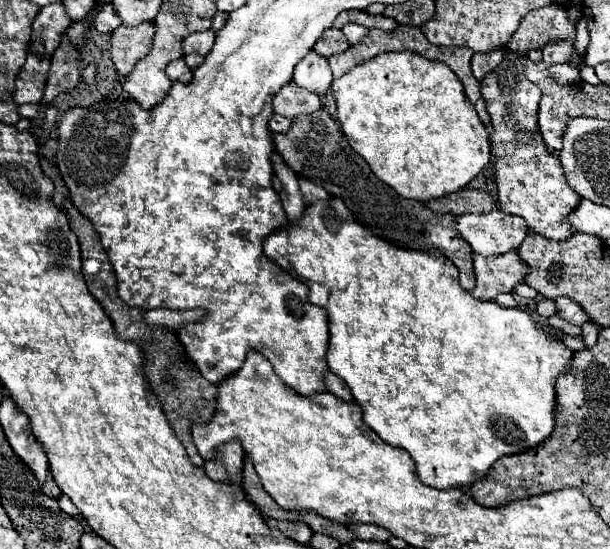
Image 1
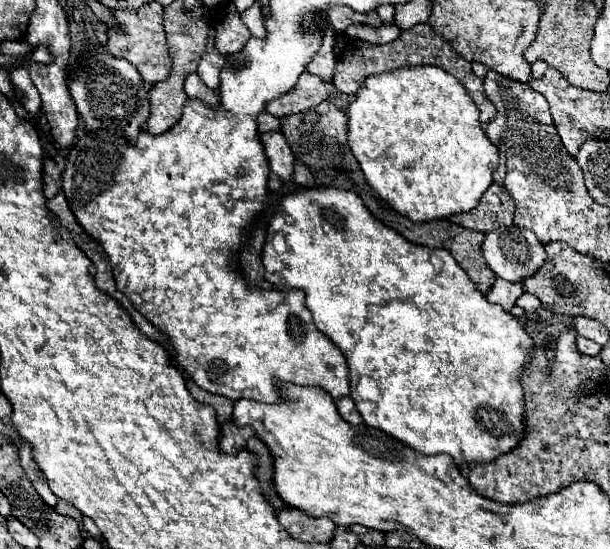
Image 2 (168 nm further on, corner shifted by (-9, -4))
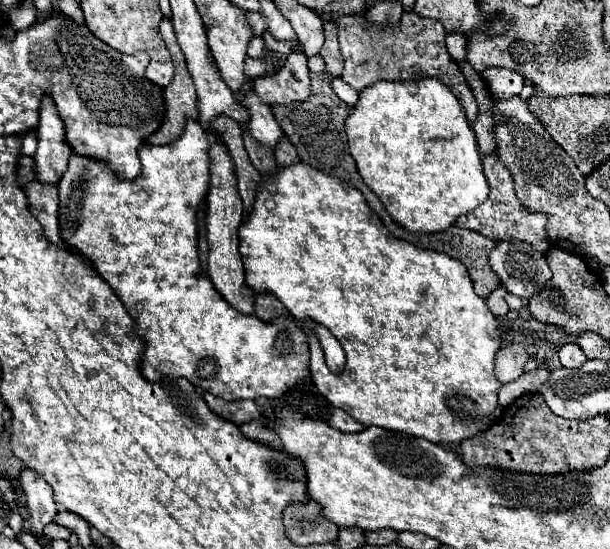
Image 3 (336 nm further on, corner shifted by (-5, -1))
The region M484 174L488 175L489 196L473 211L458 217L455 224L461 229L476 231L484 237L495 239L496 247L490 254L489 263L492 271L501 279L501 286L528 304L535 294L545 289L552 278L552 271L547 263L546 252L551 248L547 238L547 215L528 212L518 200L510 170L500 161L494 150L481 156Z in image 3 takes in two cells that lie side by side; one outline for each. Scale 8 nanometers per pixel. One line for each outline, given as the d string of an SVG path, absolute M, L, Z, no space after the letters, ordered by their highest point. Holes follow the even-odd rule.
M495 150L488 155L481 156L481 160L484 174L488 175L489 196L479 207L458 217L455 224L461 229L476 231L476 233L489 239L495 239L497 242L517 240L532 245L541 253L546 253L551 248L546 233L547 215L528 212L527 209L524 209L516 195L512 174L502 164Z
M517 240L496 242L496 247L490 254L489 263L492 271L501 279L501 286L528 304L535 294L545 289L546 283L552 278L552 271L547 263L546 253L534 249L532 245Z

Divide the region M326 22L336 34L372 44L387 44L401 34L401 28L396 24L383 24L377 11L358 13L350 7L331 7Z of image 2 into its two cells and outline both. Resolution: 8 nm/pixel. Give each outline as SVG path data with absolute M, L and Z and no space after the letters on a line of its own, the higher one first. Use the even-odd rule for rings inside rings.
M331 7L328 10L326 22L329 23L336 34L344 34L346 28L349 28L353 24L363 24L363 26L371 26L371 28L380 28L383 26L377 11L358 13L350 7Z
M353 24L344 33L347 39L357 39L372 44L387 44L399 38L401 28L396 24L383 24L380 28L371 28L363 24Z

